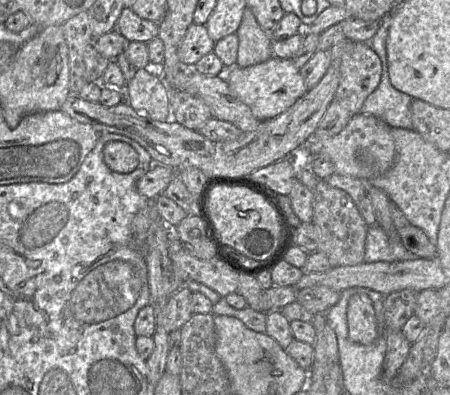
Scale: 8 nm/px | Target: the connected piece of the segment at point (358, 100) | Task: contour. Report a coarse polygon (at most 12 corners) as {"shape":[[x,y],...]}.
{"shape":[[345,39],[335,100],[351,115],[380,84],[381,60],[370,42]]}

